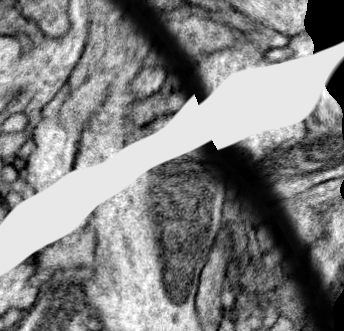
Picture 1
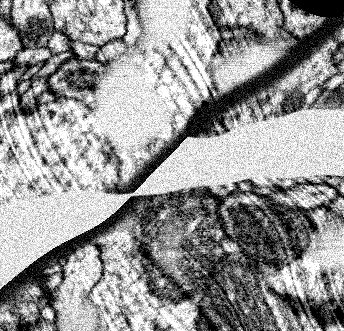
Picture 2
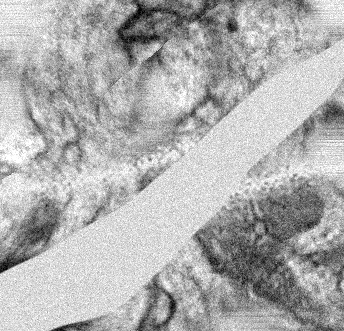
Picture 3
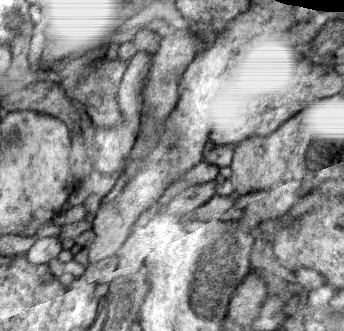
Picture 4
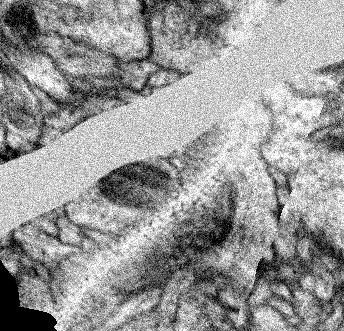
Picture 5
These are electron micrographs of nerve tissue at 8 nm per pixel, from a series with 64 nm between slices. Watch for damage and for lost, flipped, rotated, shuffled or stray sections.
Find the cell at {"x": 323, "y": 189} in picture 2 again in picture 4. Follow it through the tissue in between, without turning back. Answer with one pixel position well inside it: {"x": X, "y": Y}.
{"x": 270, "y": 200}

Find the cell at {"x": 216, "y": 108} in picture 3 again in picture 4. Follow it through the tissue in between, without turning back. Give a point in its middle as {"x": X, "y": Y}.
{"x": 220, "y": 157}

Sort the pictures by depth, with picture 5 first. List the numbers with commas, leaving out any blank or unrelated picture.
5, 3, 2, 1, 4

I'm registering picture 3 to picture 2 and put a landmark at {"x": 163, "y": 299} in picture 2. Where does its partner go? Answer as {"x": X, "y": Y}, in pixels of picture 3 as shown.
{"x": 225, "y": 281}

